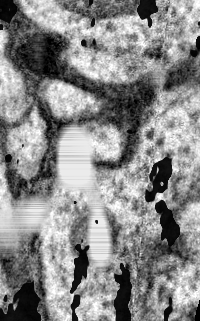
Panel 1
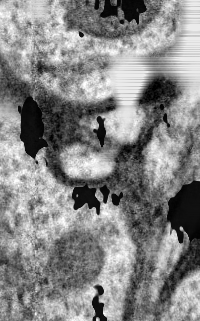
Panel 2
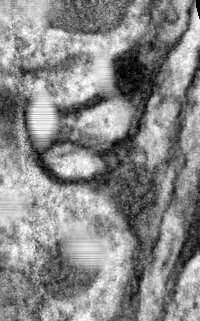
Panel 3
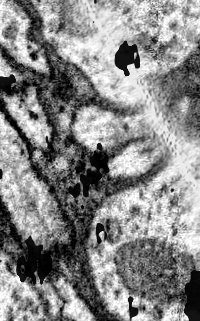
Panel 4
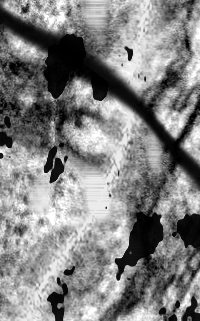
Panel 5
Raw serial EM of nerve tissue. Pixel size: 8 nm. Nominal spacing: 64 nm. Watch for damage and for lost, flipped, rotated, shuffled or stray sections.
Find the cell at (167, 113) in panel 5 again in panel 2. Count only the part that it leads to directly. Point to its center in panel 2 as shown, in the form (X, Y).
(161, 155)

